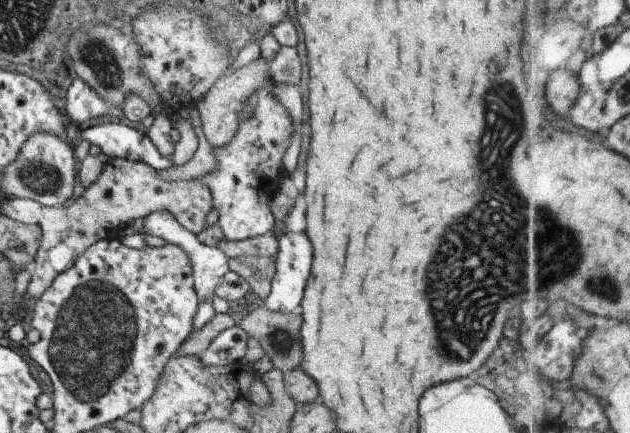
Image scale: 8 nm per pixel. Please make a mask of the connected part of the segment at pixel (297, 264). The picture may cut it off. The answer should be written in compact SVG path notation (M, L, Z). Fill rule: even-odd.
M286 231L278 238L278 250L275 259L275 273L271 278L271 289L265 299L265 307L276 313L290 314L294 308L300 306L304 296L304 286L310 276L310 264L312 264L312 246L304 232Z

